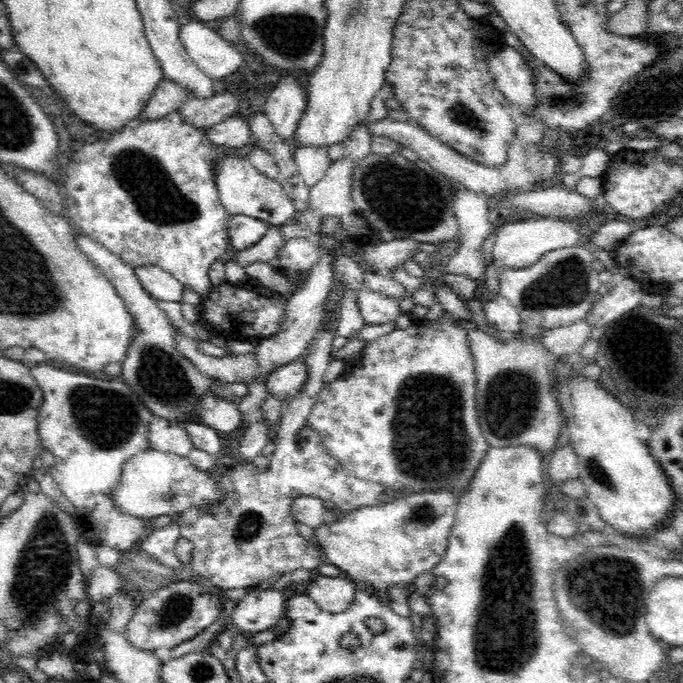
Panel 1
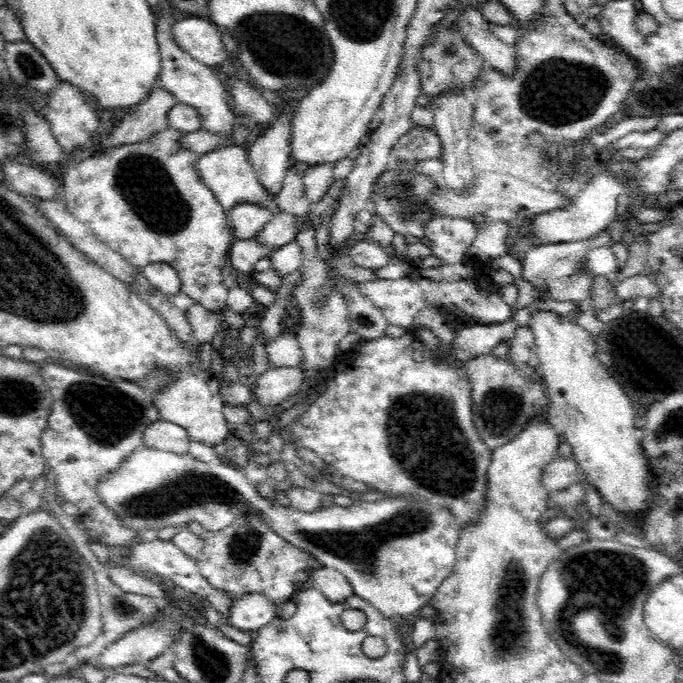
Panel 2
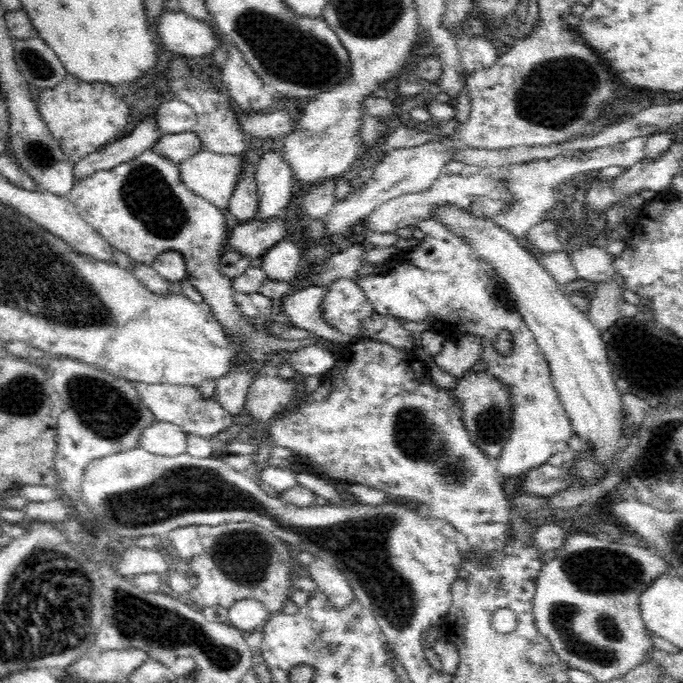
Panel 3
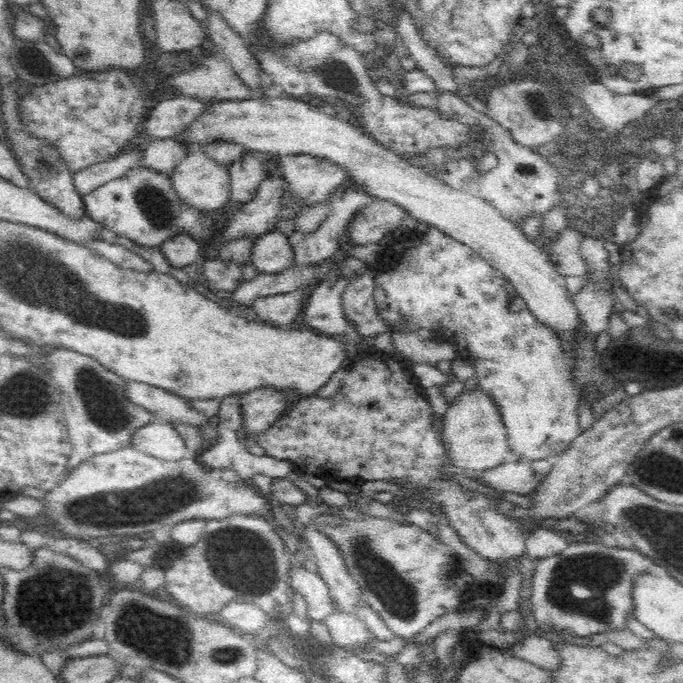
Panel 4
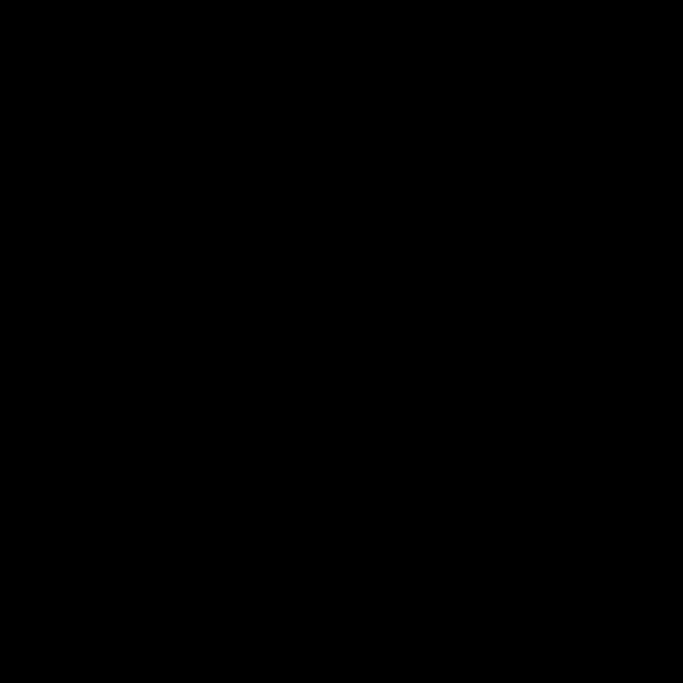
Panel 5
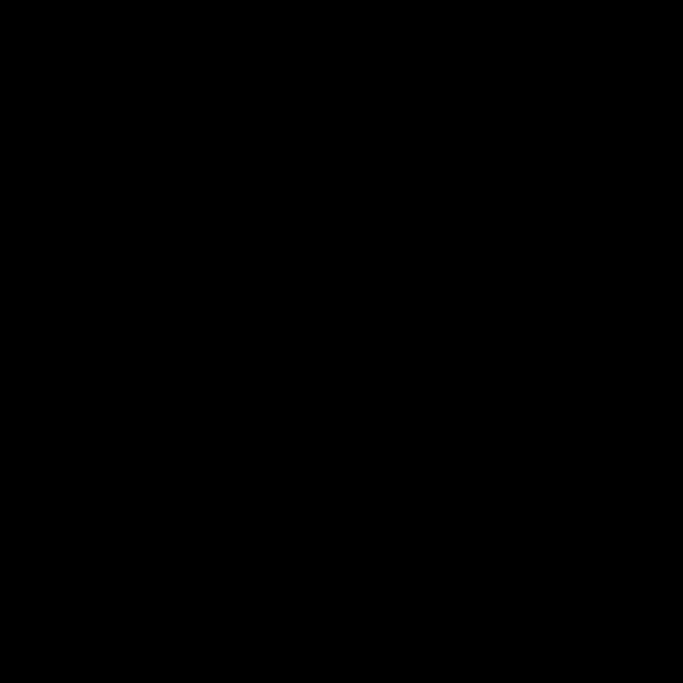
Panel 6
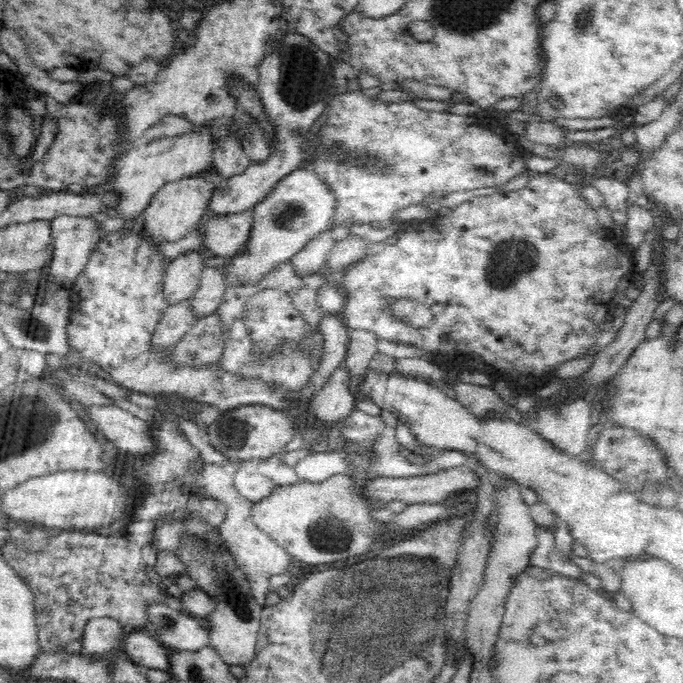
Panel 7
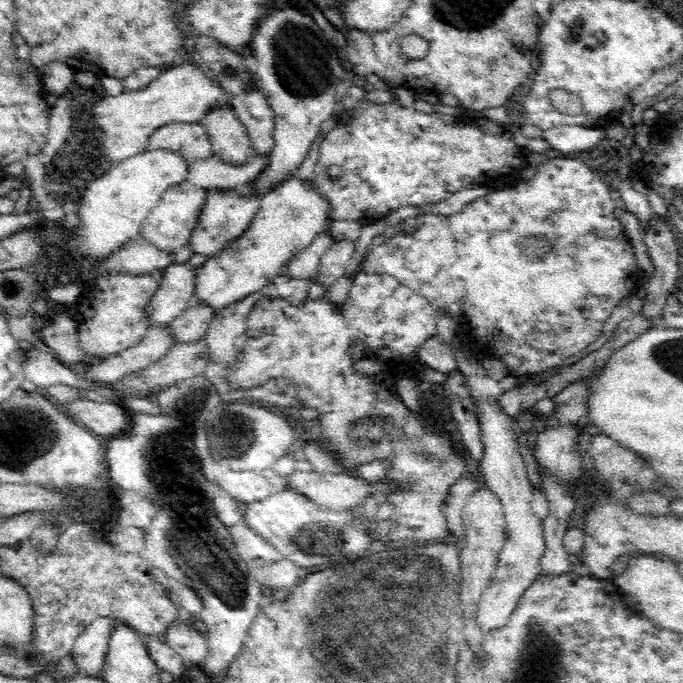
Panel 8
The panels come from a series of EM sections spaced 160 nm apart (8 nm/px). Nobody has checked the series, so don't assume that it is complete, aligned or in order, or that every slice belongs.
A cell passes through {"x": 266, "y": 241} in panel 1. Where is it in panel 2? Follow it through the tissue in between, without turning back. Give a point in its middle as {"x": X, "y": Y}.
{"x": 243, "y": 255}

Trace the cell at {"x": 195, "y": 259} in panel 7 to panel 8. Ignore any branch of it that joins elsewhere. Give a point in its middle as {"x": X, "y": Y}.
{"x": 175, "y": 297}

